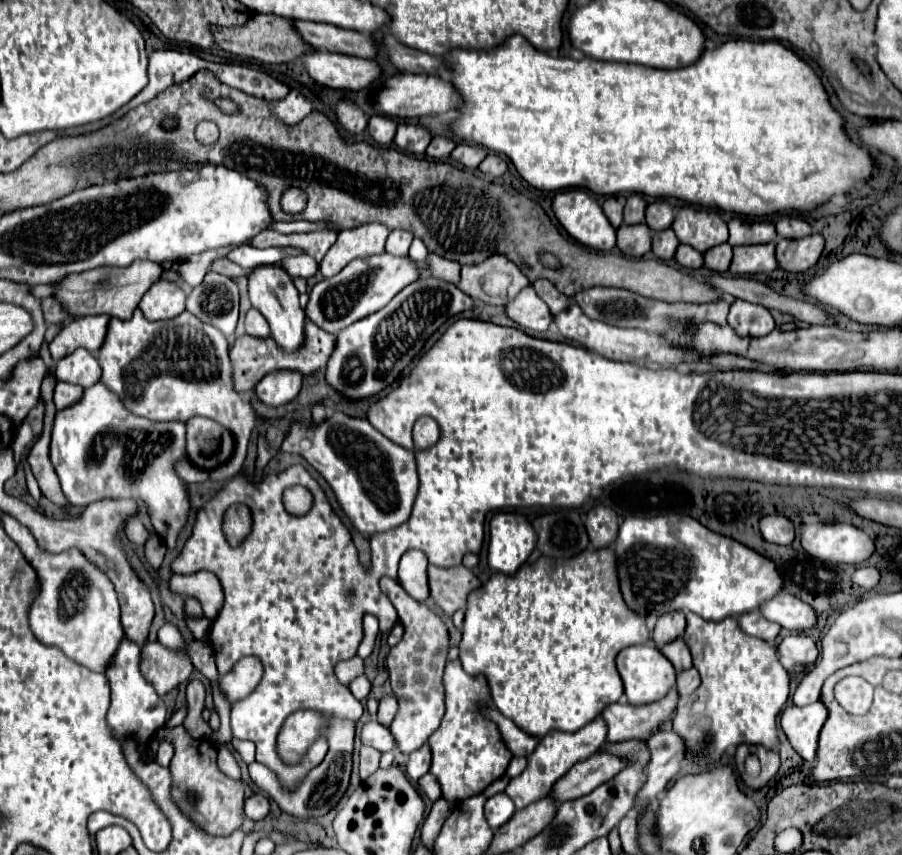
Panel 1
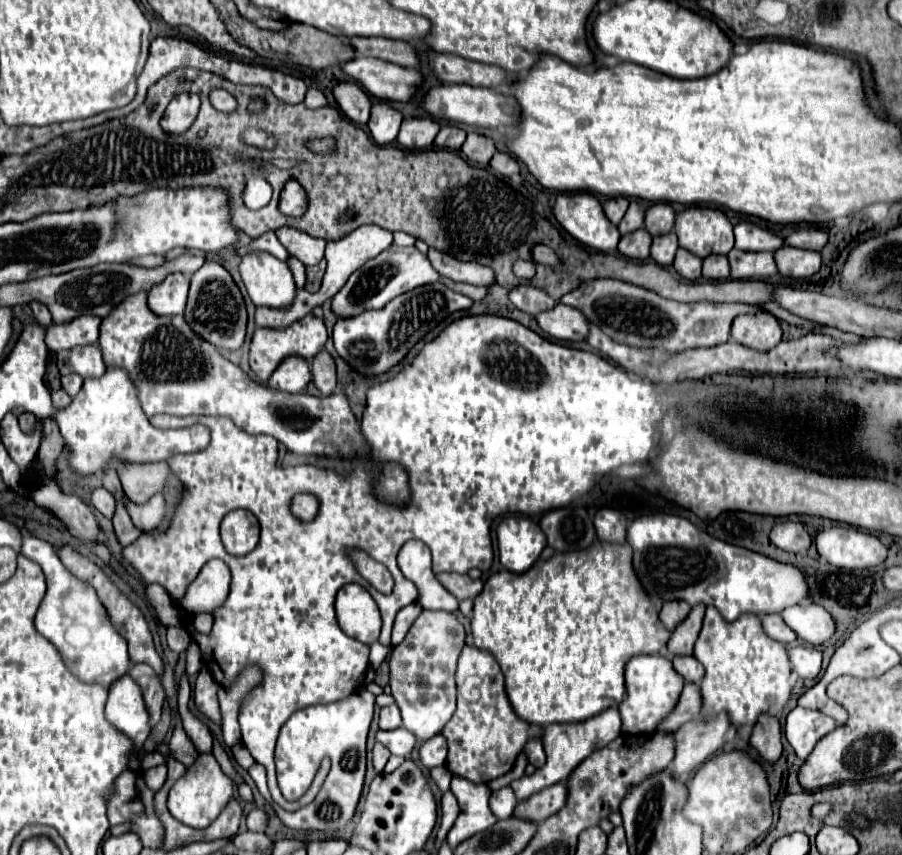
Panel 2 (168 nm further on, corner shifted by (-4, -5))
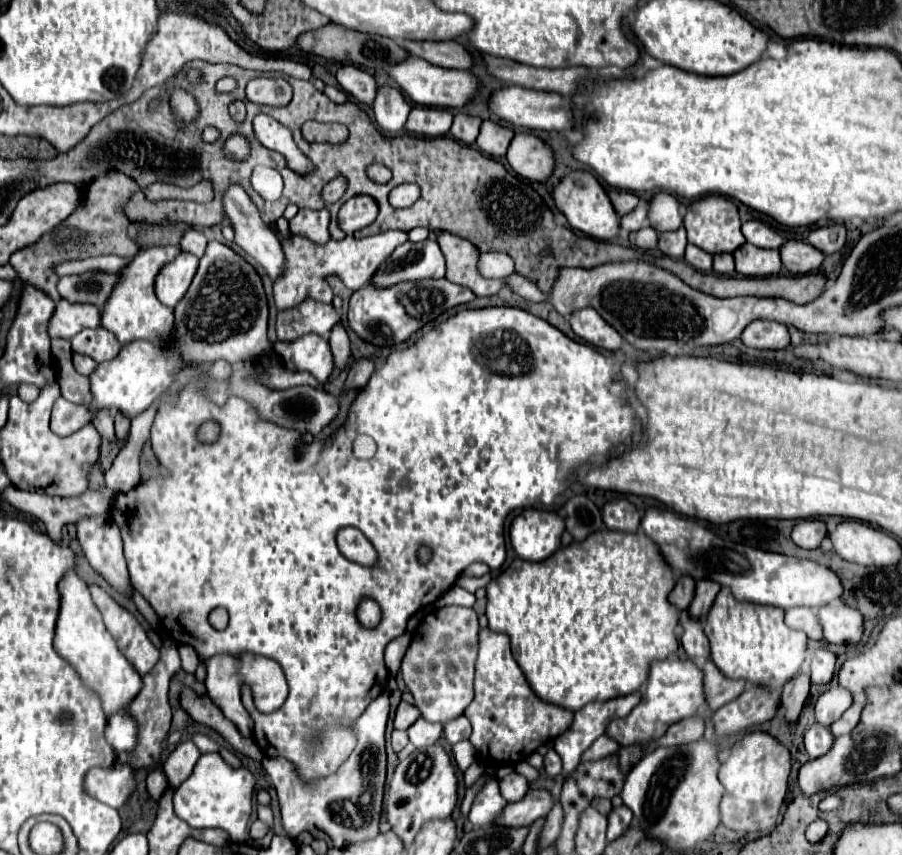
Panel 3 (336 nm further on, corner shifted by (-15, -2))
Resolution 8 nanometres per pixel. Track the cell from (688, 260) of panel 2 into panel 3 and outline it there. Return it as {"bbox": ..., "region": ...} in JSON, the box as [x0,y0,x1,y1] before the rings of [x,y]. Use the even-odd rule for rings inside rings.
{"bbox":[685,245,713,273],"region":[[[687,245],[685,261],[687,261],[691,267],[695,267],[697,271],[713,273],[713,267],[711,267],[711,265],[713,265],[713,257],[711,257],[707,251],[699,249],[697,245]]]}

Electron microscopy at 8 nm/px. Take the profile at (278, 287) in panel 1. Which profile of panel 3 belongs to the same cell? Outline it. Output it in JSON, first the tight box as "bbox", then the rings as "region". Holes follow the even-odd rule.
{"bbox":[223,185,285,281],"region":[[[235,185],[235,187],[227,187],[227,191],[223,191],[223,209],[225,209],[227,221],[231,223],[231,227],[235,231],[235,243],[243,251],[247,251],[251,257],[255,257],[265,267],[269,277],[275,281],[283,271],[283,261],[285,261],[283,259],[283,249],[281,249],[281,243],[279,243],[277,235],[269,229],[269,225],[263,223],[259,211],[257,211],[257,205],[243,191],[243,187]]]}

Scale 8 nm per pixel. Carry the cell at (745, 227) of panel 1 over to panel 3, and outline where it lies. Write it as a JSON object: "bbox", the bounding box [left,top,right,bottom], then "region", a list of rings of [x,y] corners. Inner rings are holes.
{"bbox":[743,219,783,249],"region":[[[755,219],[743,223],[743,235],[755,247],[779,249],[783,245],[783,237],[777,231],[773,231],[769,225],[765,225],[761,221],[755,221]]]}

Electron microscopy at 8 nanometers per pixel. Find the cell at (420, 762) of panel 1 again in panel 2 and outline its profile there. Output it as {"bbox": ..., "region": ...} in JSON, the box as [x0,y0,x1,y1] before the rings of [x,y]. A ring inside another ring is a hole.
{"bbox":[420,734,446,770],"region":[[[436,734],[420,746],[420,764],[424,770],[444,766],[446,762],[446,740],[442,734]]]}

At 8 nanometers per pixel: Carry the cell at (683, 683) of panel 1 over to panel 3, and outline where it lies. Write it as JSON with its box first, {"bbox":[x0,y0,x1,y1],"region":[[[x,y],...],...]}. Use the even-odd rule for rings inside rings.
{"bbox":[681,611,709,659],"region":[[[681,611],[681,645],[691,659],[709,659],[709,641],[703,631],[701,619],[691,619],[689,611]]]}

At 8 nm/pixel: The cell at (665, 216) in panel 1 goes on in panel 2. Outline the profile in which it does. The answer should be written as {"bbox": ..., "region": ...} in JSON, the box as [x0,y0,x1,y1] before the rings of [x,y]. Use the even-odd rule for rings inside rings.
{"bbox":[644,202,674,236],"region":[[[664,202],[650,206],[648,212],[646,212],[644,226],[652,236],[668,234],[674,228],[674,210],[672,210],[672,206],[664,204]]]}

